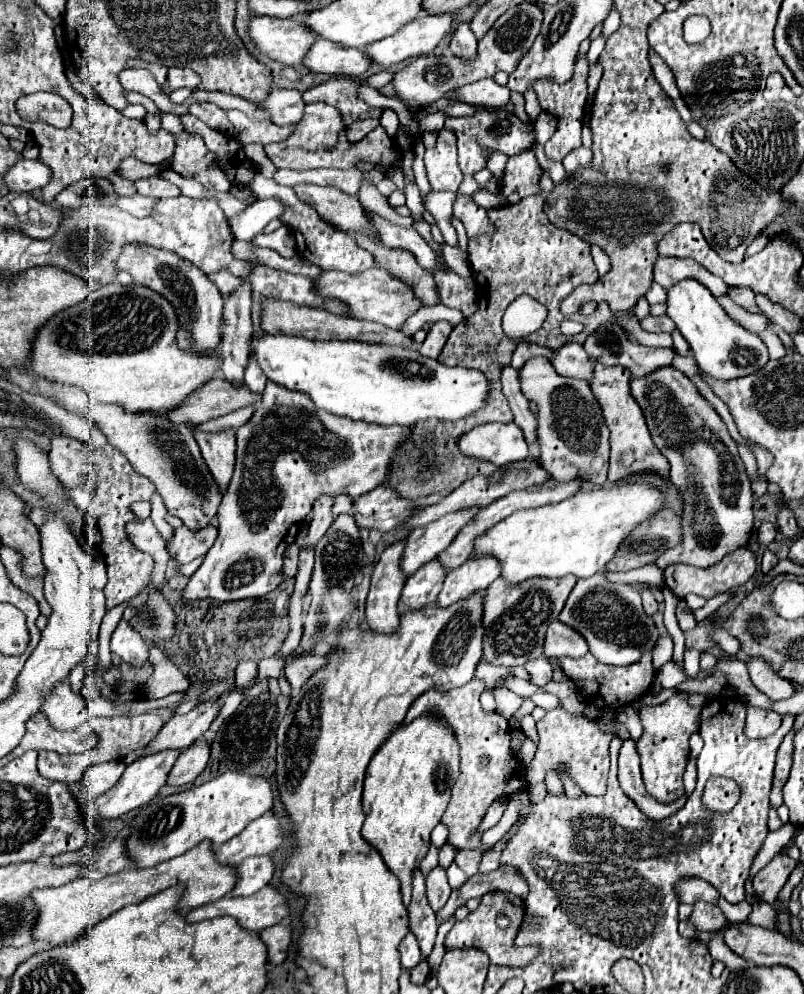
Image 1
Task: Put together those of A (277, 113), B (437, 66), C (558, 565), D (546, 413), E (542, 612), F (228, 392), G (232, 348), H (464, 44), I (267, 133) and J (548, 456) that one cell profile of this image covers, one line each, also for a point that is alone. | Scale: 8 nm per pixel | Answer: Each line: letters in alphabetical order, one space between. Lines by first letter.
A
B
C
D J
E
F
G
H
I

